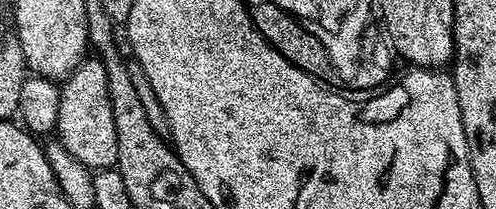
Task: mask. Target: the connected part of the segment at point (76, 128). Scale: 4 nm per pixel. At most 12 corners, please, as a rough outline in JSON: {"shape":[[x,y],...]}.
{"shape":[[95,55],[60,85],[62,147],[90,170],[116,164],[106,67]]}

